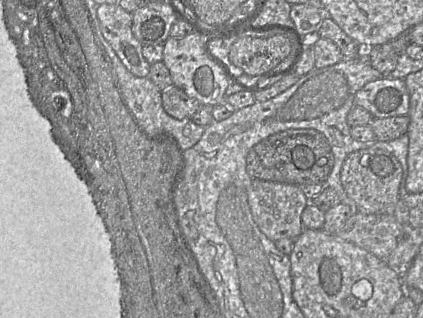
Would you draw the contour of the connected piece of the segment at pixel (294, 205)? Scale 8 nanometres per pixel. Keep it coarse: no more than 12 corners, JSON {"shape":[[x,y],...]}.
{"shape":[[253,178],[248,204],[272,241],[295,240],[310,203],[296,185]]}

